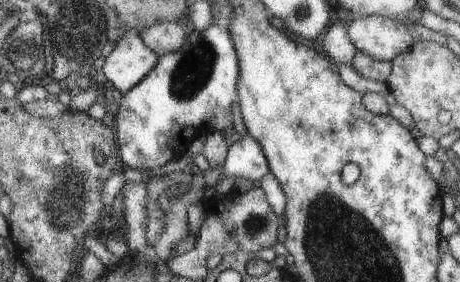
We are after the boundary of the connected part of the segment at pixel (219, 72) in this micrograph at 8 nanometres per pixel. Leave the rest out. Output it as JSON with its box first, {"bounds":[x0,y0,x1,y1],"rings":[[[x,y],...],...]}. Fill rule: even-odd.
{"bounds":[115,23,241,171],"rings":[[[212,23],[208,30],[193,29],[182,50],[163,56],[153,72],[132,91],[123,95],[115,107],[115,127],[118,131],[119,155],[122,156],[123,167],[149,171],[166,166],[170,160],[187,154],[190,142],[202,128],[210,126],[210,130],[218,132],[232,128],[232,106],[238,101],[240,75],[241,64],[237,48],[227,24]]]}

